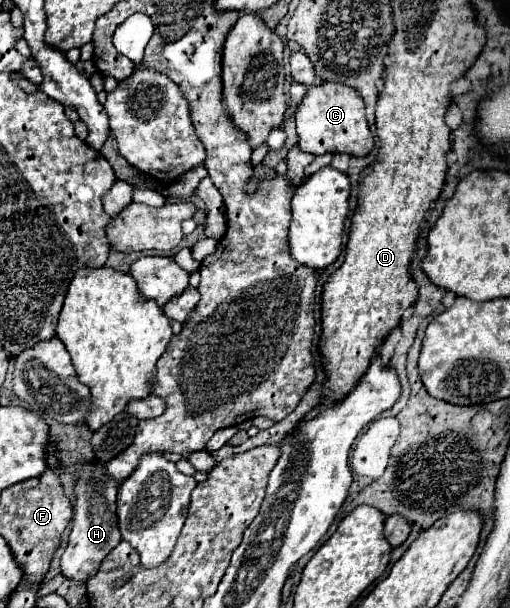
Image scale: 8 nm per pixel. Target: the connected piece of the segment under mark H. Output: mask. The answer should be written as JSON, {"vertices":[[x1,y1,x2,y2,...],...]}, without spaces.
{"vertices":[[98,461,76,465,76,471,80,475,74,495,76,495,76,505,74,505,74,529,70,533,70,545,66,547,62,555,62,575,66,579,72,579,76,583,86,583,98,573,100,563,104,557,122,541,120,529,118,529,118,519,116,519,116,493,118,485,114,479,110,479,104,471,104,465]]}

